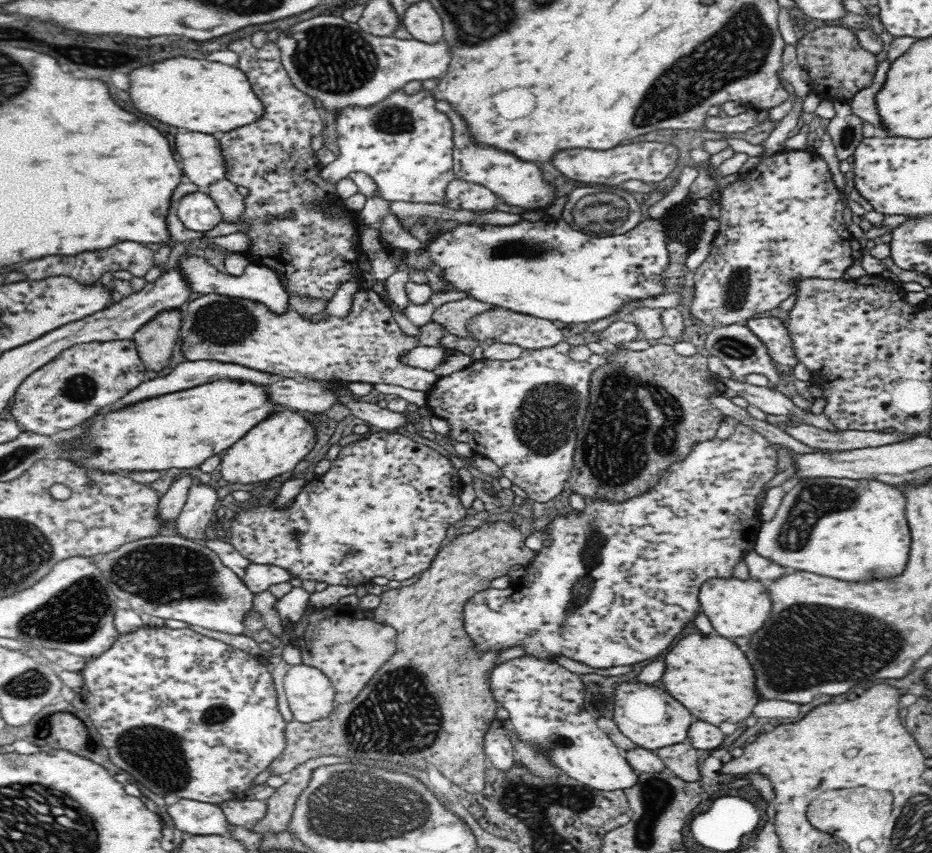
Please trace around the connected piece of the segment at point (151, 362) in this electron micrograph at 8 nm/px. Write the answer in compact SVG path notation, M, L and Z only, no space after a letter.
M170 308L158 312L150 322L146 322L134 333L132 340L147 370L158 372L168 366L176 339L180 336L183 312Z

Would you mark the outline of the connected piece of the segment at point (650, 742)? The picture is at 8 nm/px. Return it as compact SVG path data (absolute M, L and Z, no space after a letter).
M637 677L635 680L614 684L612 712L612 719L620 732L635 746L651 751L684 742L690 730L690 724L694 722L692 714L678 700L666 694L664 688L640 682Z

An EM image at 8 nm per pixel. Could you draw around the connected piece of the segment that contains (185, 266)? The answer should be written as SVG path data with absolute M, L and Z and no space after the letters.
M184 255L180 257L178 267L180 267L182 275L186 277L185 279L194 292L204 295L224 295L262 303L266 305L268 311L272 311L276 315L284 314L290 307L288 302L289 294L282 287L278 276L270 271L270 268L248 265L241 276L230 276L227 273L218 272L214 266L210 266L202 257L184 257Z

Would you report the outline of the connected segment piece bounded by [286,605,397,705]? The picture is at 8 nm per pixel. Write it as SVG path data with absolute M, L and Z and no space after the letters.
M330 605L330 610L307 610L300 621L295 624L289 623L286 628L294 630L291 632L290 643L302 650L302 663L322 671L332 681L338 704L345 705L352 702L362 692L368 681L382 668L382 665L392 658L397 650L397 633L394 627L372 622L372 620L356 620L353 616L334 612L332 608L336 606Z

